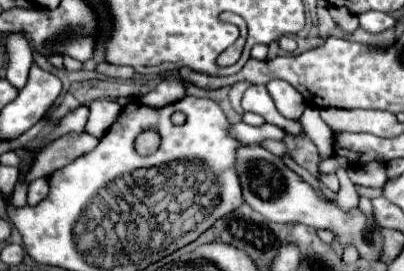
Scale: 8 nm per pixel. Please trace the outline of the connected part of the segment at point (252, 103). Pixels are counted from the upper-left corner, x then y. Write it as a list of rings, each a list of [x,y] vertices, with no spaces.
[[[250,86],[246,92],[244,92],[244,98],[242,98],[242,108],[246,112],[254,112],[254,114],[260,114],[264,116],[266,122],[270,124],[276,124],[280,128],[284,128],[286,132],[290,134],[302,134],[302,126],[300,122],[294,122],[294,120],[286,120],[274,106],[274,100],[272,96],[268,94],[266,86]]]

